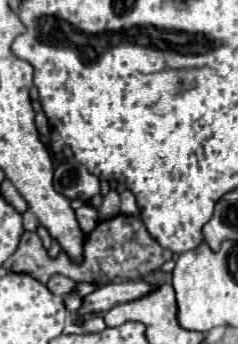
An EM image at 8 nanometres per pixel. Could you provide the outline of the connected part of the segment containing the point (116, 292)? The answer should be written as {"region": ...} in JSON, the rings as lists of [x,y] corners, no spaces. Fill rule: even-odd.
{"region":[[[120,282],[120,284],[98,286],[92,294],[82,298],[82,306],[76,310],[76,314],[86,316],[86,314],[94,314],[94,312],[106,312],[116,304],[146,296],[152,288],[154,286],[146,284],[146,282]]]}

